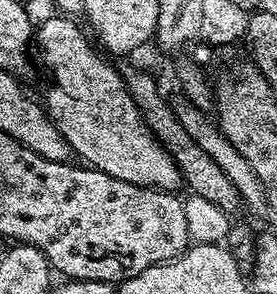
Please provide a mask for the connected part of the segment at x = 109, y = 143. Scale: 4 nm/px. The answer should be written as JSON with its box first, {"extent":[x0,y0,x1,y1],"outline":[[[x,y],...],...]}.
{"extent":[36,16,184,190],"outline":[[[55,16],[48,18],[43,25],[37,26],[36,57],[37,60],[38,57],[42,60],[42,65],[46,68],[46,77],[50,80],[50,86],[46,89],[44,108],[54,126],[60,131],[60,135],[64,135],[71,150],[77,156],[79,153],[87,166],[137,185],[150,185],[153,189],[177,190],[179,188],[177,185],[181,186],[184,180],[174,161],[174,155],[165,149],[153,131],[145,125],[145,119],[126,88],[122,74],[114,65],[112,67],[105,61],[107,58],[97,48],[94,50],[86,42],[86,37],[73,16]]]}

